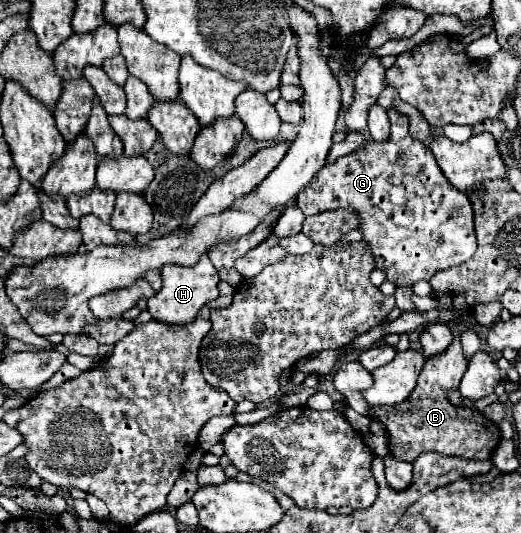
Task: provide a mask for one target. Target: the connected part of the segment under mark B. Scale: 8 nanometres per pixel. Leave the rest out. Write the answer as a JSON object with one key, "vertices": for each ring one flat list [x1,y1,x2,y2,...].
{"vertices":[[455,333,455,339,445,353,427,359,407,403,401,403,399,407,369,407,369,417,383,423,387,431,391,457,399,461,415,461,423,451,435,451,463,459,491,459,501,441,499,427,483,413,449,401,449,391,459,387,465,369,467,359,461,351,459,333]]}

